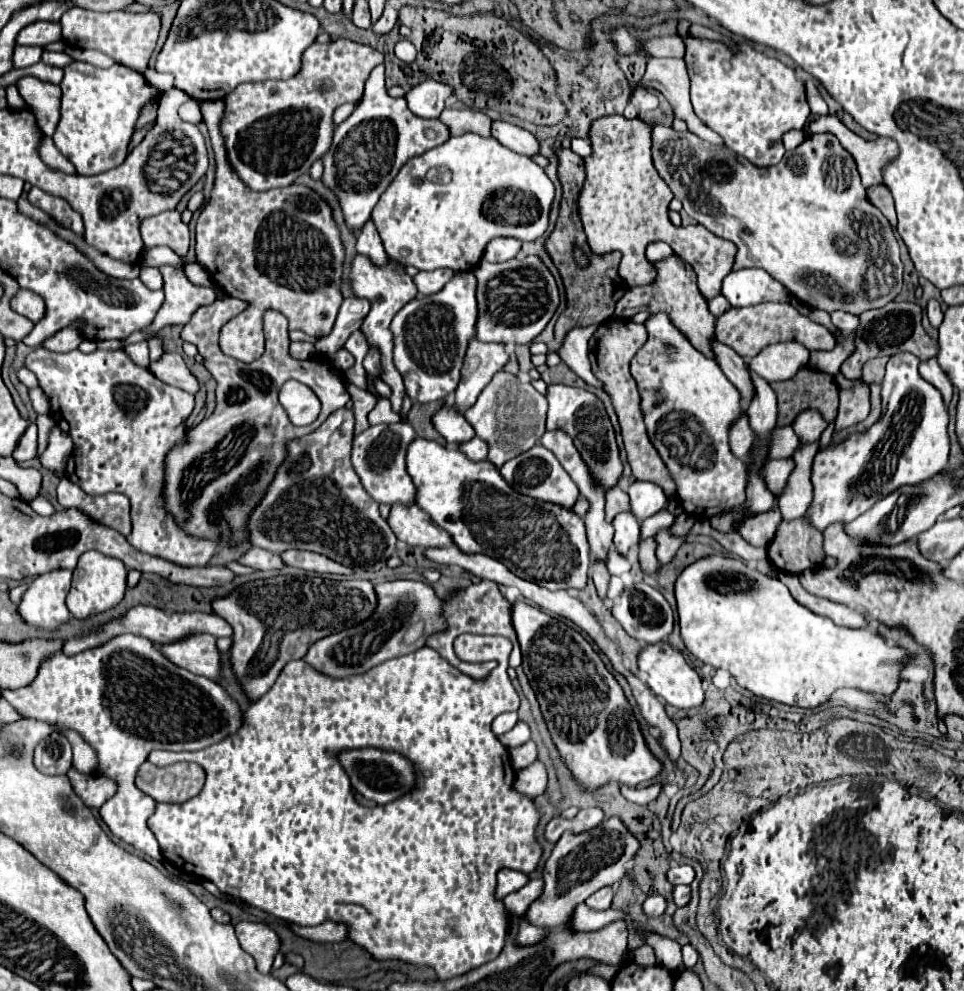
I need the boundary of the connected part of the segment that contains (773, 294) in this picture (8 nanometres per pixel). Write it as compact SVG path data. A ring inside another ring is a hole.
M761 268L733 270L725 276L721 294L733 302L733 306L753 306L755 302L787 302L787 288L773 280Z

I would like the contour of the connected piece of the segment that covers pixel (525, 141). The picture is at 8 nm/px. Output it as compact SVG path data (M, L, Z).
M497 120L497 122L493 122L491 132L493 132L495 140L499 140L505 148L509 148L509 150L513 150L517 154L523 154L523 156L529 156L529 158L539 154L537 138L531 132L523 130L523 128L517 128L517 126L509 124L509 122Z

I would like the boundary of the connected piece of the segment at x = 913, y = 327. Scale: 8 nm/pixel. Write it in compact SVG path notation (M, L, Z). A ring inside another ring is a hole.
M889 302L883 308L867 310L859 316L859 326L855 330L856 351L840 367L840 372L835 376L835 381L842 389L864 384L863 380L854 379L858 371L862 377L862 367L865 362L878 356L891 356L899 352L911 352L919 360L929 360L937 354L937 342L933 342L921 326L921 306L915 302ZM844 376L848 379L846 379Z

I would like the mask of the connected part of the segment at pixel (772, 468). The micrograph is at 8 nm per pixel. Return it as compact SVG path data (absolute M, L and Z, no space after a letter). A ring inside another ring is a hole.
M783 458L783 460L767 460L765 468L763 468L763 476L767 482L767 488L773 494L781 494L789 474L793 470L793 460L791 458Z

